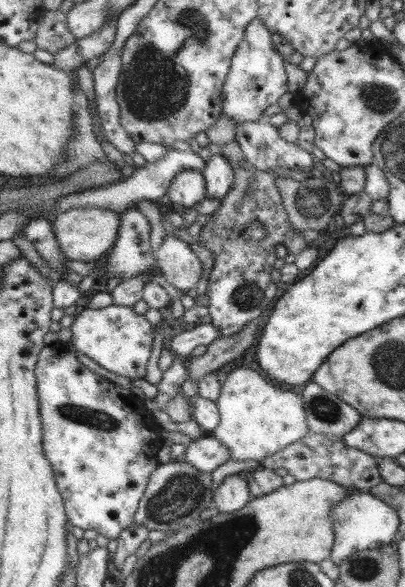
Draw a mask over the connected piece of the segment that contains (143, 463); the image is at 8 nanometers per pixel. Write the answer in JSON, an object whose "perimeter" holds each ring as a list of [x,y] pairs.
{"perimeter":[[[64,343],[55,345],[44,345],[40,350],[39,359],[34,370],[37,379],[38,399],[40,401],[40,419],[42,419],[42,445],[46,459],[54,472],[54,479],[65,505],[65,514],[70,526],[80,527],[83,530],[94,529],[97,534],[104,535],[108,539],[117,539],[120,532],[130,523],[134,522],[134,516],[138,509],[140,500],[146,491],[146,484],[150,474],[158,468],[157,449],[164,443],[161,432],[163,428],[156,423],[156,415],[148,410],[143,404],[142,396],[136,390],[125,389],[85,367],[75,356],[75,350]]]}

